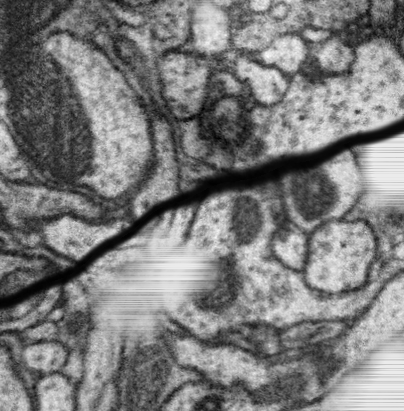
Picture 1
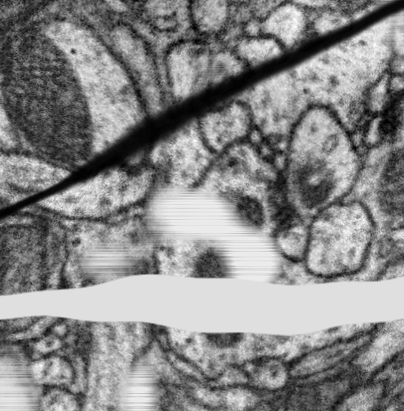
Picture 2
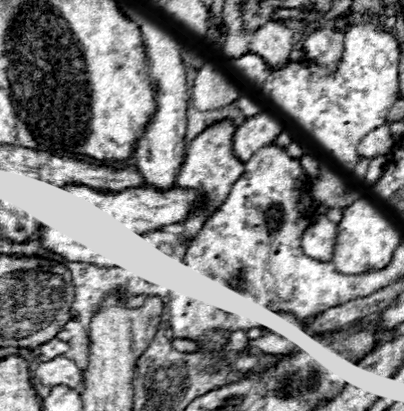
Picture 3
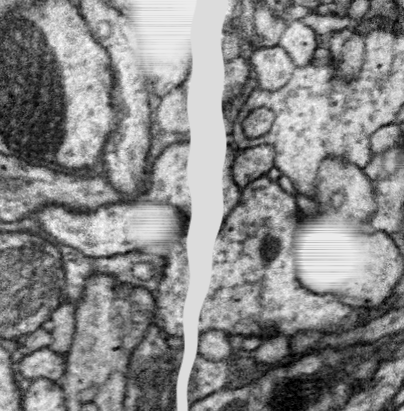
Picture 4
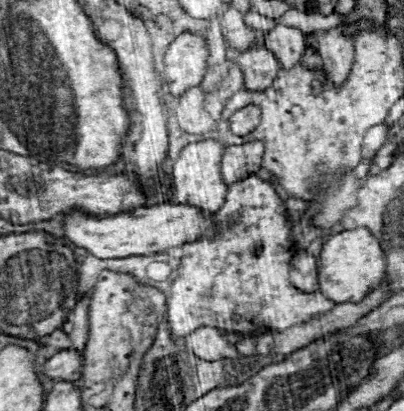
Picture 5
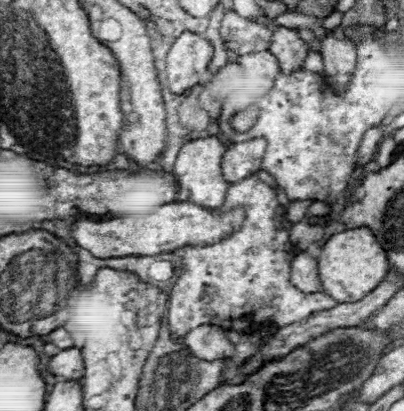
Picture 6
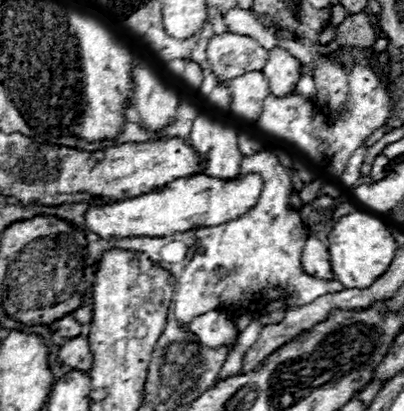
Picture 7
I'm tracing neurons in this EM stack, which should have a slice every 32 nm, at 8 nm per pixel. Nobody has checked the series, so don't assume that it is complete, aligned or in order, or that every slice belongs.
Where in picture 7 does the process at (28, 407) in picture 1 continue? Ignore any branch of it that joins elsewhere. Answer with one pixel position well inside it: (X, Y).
(21, 378)

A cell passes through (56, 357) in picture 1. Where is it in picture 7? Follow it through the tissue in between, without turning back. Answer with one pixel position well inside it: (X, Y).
(77, 353)

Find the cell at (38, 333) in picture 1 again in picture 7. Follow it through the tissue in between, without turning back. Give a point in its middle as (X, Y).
(67, 326)

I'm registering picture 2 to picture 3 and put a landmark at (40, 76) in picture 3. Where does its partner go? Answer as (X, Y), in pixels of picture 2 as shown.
(33, 90)

